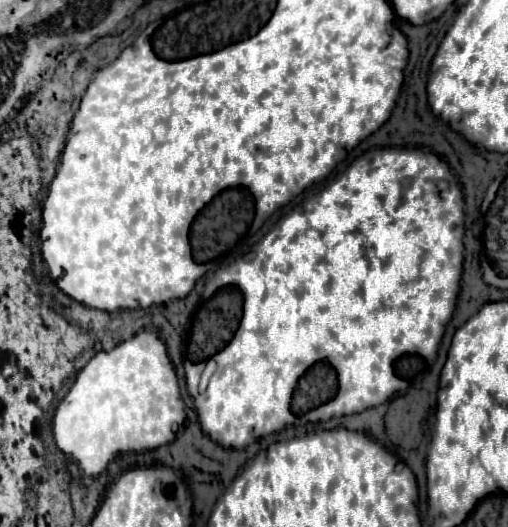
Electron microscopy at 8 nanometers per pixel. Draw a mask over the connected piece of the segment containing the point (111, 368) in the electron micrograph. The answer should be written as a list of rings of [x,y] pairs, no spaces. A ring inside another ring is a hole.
[[[141,329],[115,349],[97,353],[79,371],[75,385],[55,409],[53,439],[83,479],[95,479],[119,453],[147,453],[171,443],[173,429],[183,423],[183,401],[165,343],[157,331]]]

